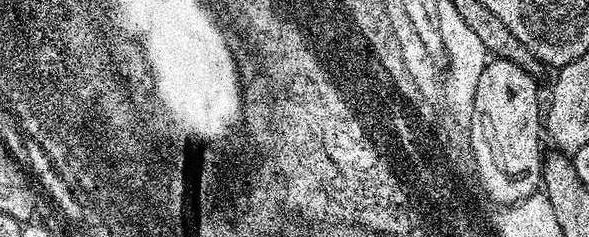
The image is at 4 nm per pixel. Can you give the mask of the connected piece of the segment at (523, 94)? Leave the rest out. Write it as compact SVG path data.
M493 58L488 61L479 77L475 88L474 113L471 114L470 144L478 170L475 179L481 183L481 188L490 196L497 206L508 206L523 202L528 196L533 196L542 187L541 165L543 151L543 100L537 97L538 81L515 63Z

